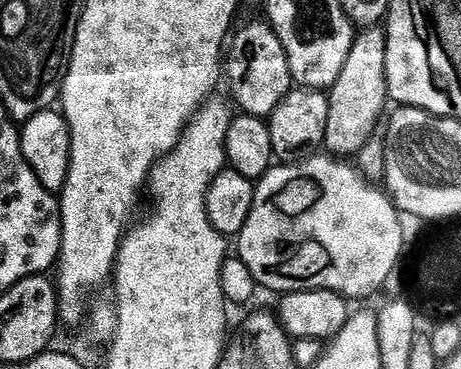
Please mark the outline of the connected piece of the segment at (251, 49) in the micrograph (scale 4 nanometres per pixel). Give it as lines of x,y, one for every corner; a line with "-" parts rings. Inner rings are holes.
268,19
249,20
239,28
228,41
227,55
223,60
223,76
226,81
229,79
229,92
244,115
268,118
294,87
287,54

